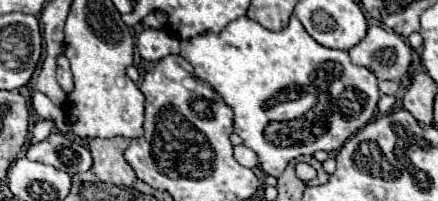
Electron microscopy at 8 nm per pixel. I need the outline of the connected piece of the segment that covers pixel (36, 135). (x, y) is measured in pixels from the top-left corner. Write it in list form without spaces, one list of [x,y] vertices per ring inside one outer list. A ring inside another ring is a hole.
[[[40,121],[34,129],[32,129],[32,137],[30,137],[30,145],[36,145],[40,141],[44,141],[54,129],[54,123],[52,121]]]

